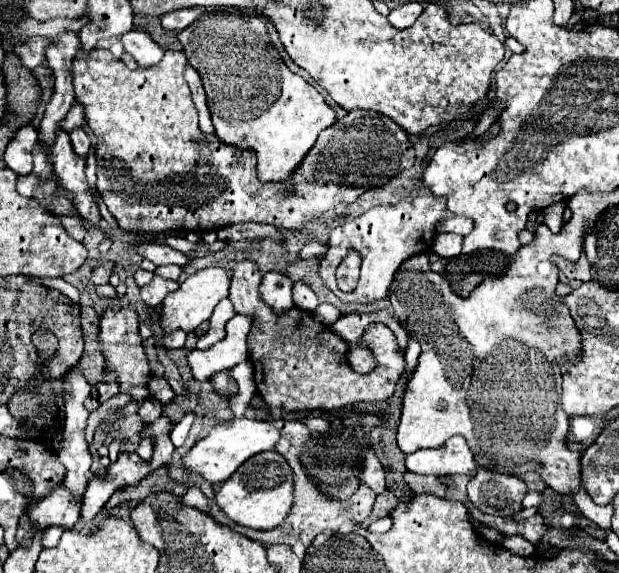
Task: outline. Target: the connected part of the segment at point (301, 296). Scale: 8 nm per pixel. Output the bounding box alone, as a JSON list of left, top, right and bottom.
[293,281,318,311]

